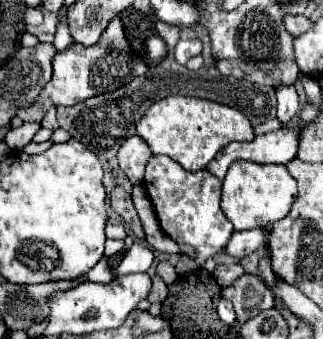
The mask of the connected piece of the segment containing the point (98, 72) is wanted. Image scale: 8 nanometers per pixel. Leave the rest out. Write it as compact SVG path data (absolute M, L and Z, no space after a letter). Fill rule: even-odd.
M117 16L103 30L97 44L93 44L93 46L73 44L67 50L57 52L53 58L53 78L47 82L47 86L41 90L41 94L35 98L35 102L27 108L21 108L17 112L17 116L23 122L37 122L39 124L51 106L73 106L77 102L91 98L91 96L117 90L123 84L129 84L133 78L145 74L145 72L147 72L147 66L143 60L139 60L131 52L131 46L125 38L125 32L123 32L123 24Z

